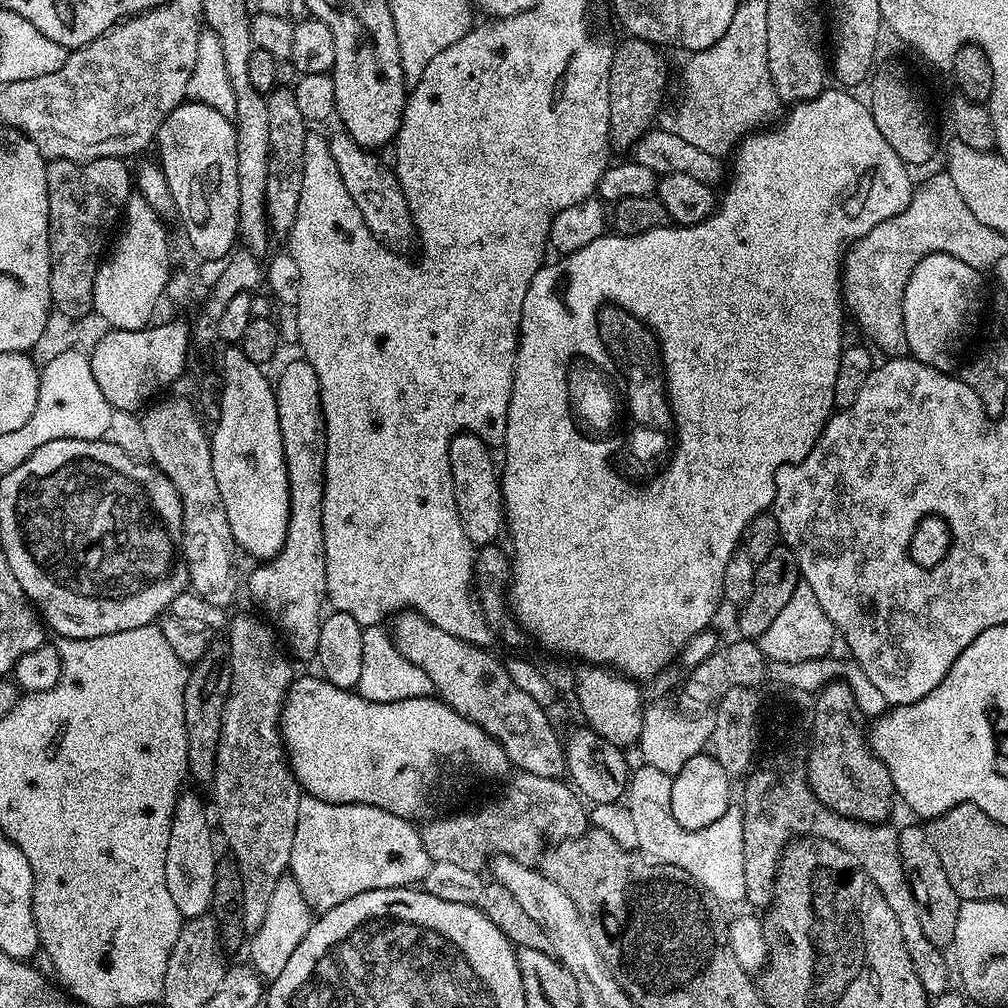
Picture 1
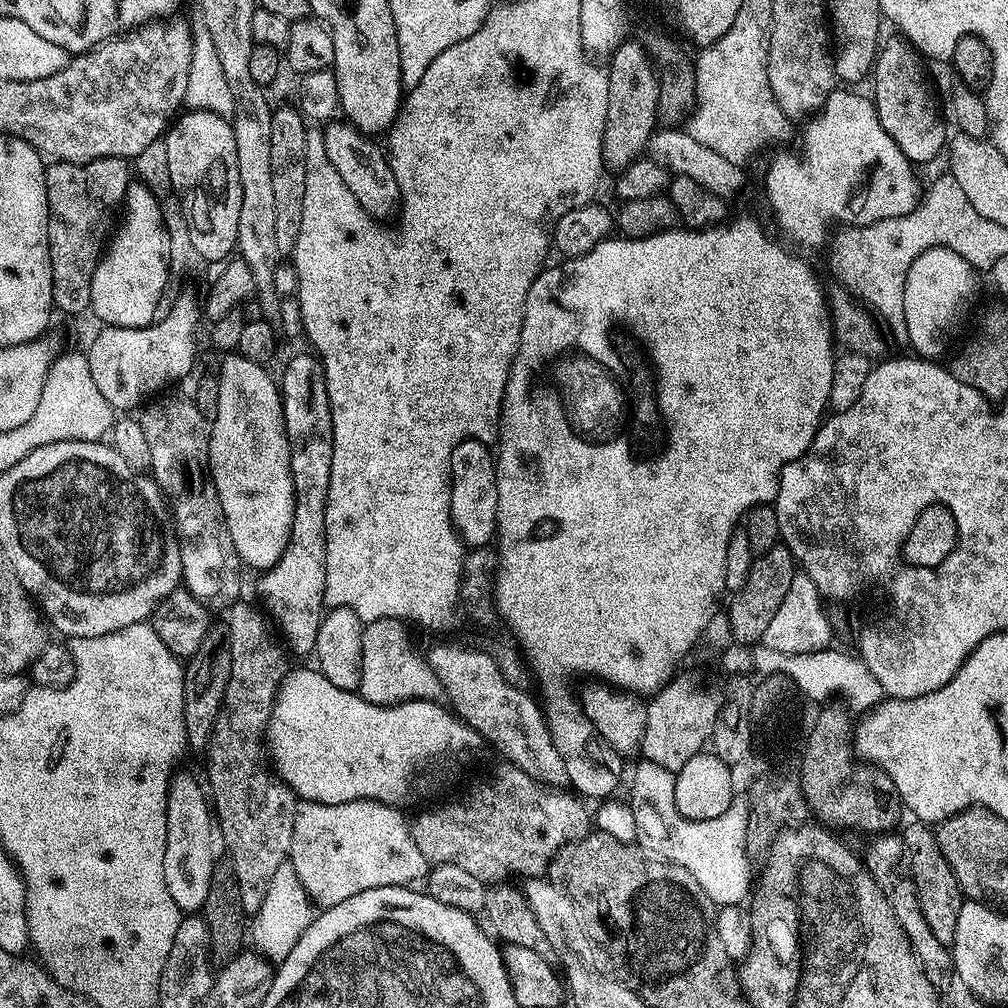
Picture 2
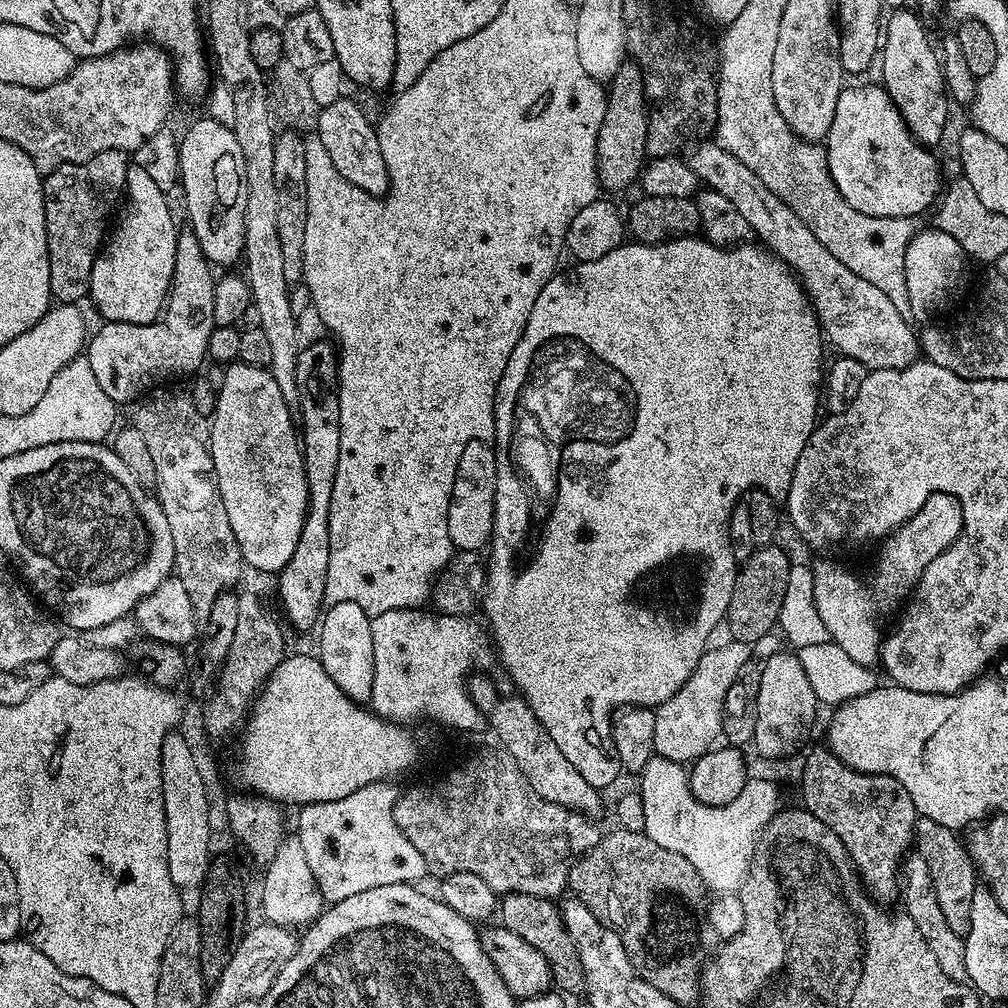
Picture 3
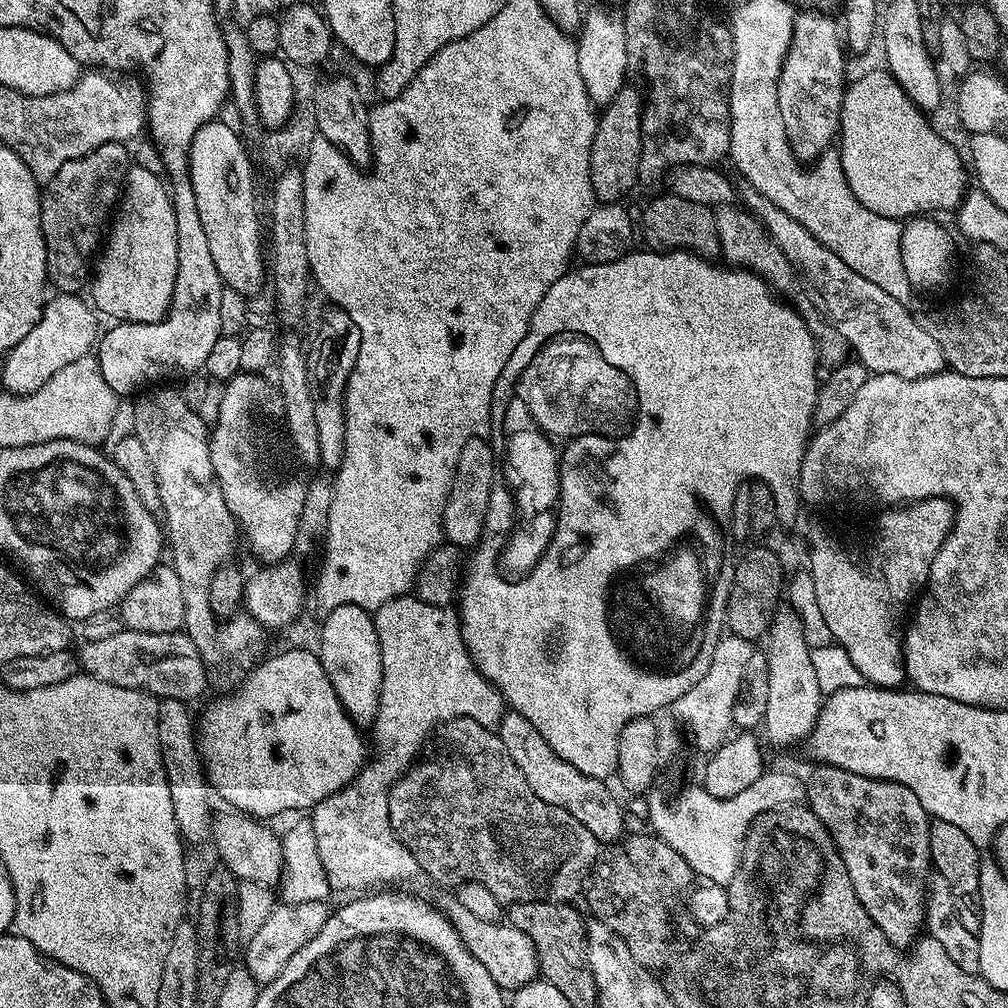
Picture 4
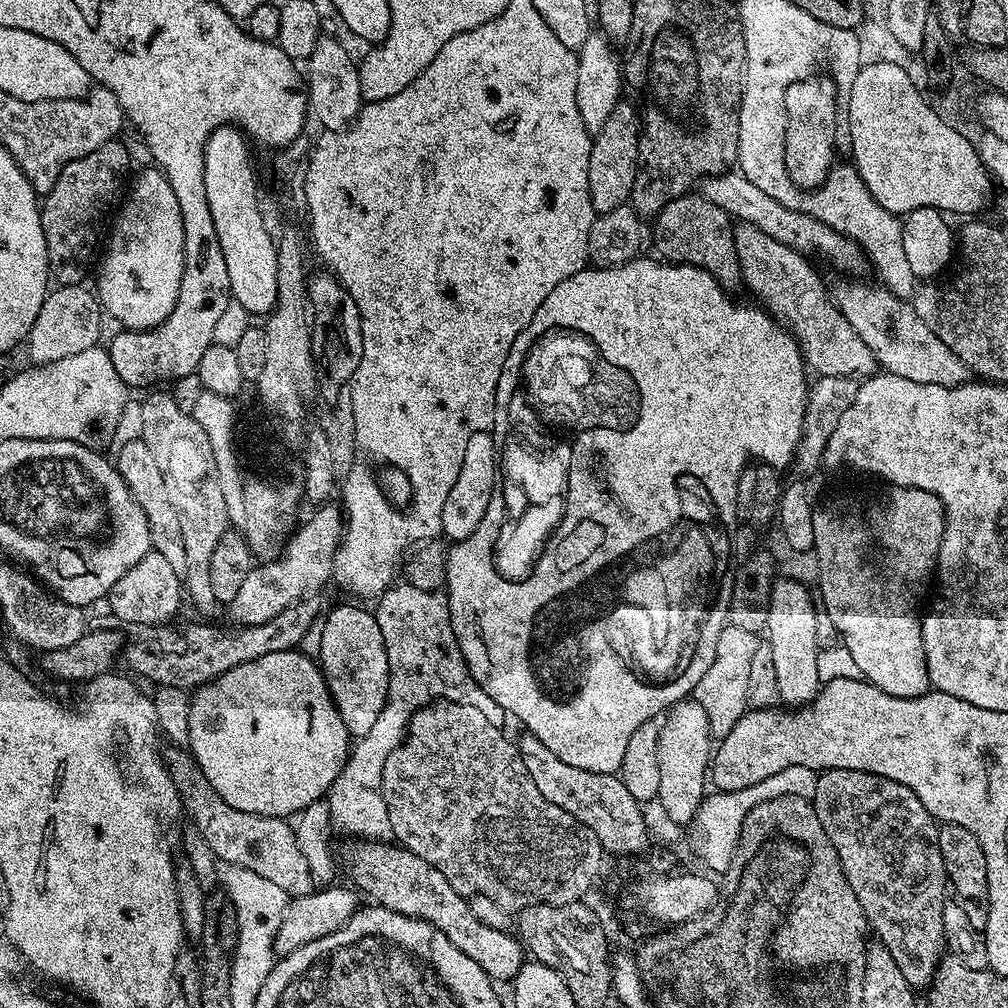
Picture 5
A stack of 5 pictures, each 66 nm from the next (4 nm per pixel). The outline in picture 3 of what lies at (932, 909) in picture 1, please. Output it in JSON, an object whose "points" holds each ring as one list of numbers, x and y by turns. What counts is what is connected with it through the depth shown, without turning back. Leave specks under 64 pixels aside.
{"points":[[920,816,916,821,914,852,922,859,922,867,930,874,934,894,950,930,964,934,970,926,970,902,978,887,978,870,969,856,967,847,953,829,942,826,930,818]]}

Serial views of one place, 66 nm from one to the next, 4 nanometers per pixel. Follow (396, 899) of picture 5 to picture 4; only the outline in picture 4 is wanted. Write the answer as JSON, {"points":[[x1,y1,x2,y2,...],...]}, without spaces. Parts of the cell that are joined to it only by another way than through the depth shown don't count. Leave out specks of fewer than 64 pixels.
{"points":[[448,898,442,905,442,911,454,926,458,938,462,938,466,950,470,950,470,954,474,954,474,958,482,962,482,967,489,972,490,978,494,978,496,985,504,989,505,993,517,992,522,986,537,979,540,963,536,957,534,942,530,942,530,938,526,938,522,930,507,922,486,922,486,918,477,918,454,898]]}

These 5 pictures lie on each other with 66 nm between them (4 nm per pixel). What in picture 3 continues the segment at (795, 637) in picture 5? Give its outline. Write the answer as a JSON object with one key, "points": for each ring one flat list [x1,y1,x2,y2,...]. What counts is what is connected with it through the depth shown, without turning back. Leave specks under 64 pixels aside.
{"points":[[775,652,761,665,762,679,759,682,755,706,755,734,753,749,768,760,784,758,794,753,805,738,820,703,810,686,810,680,795,653]]}

